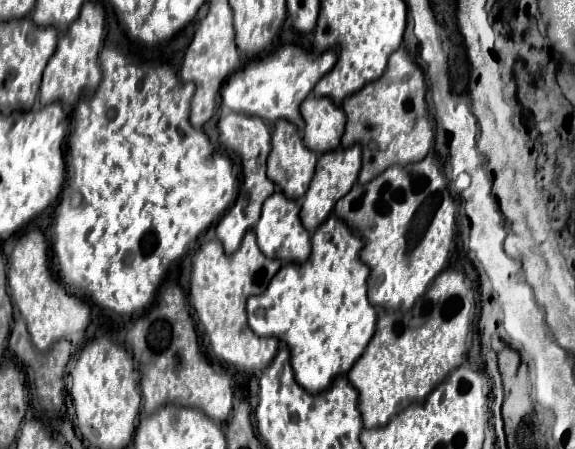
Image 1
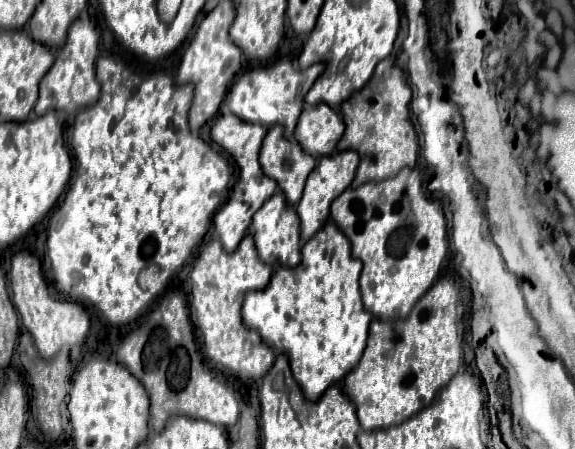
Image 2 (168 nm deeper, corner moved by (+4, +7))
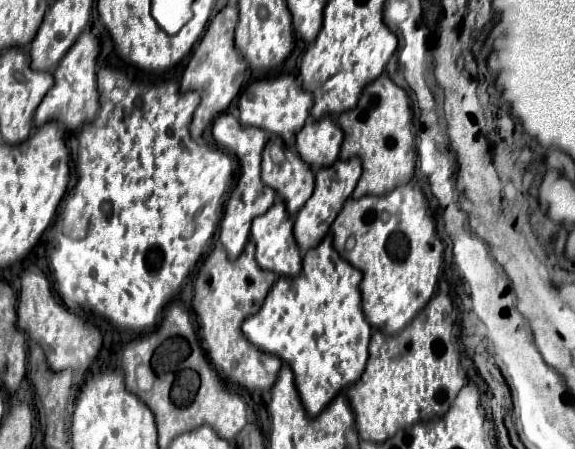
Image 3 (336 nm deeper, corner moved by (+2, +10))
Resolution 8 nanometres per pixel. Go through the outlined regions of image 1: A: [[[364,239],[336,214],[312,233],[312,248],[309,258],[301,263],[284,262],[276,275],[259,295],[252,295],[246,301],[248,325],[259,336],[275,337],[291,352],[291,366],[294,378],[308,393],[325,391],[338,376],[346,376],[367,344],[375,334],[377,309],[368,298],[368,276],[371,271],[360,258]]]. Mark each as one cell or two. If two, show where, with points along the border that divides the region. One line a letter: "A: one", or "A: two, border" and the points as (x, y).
A: one

